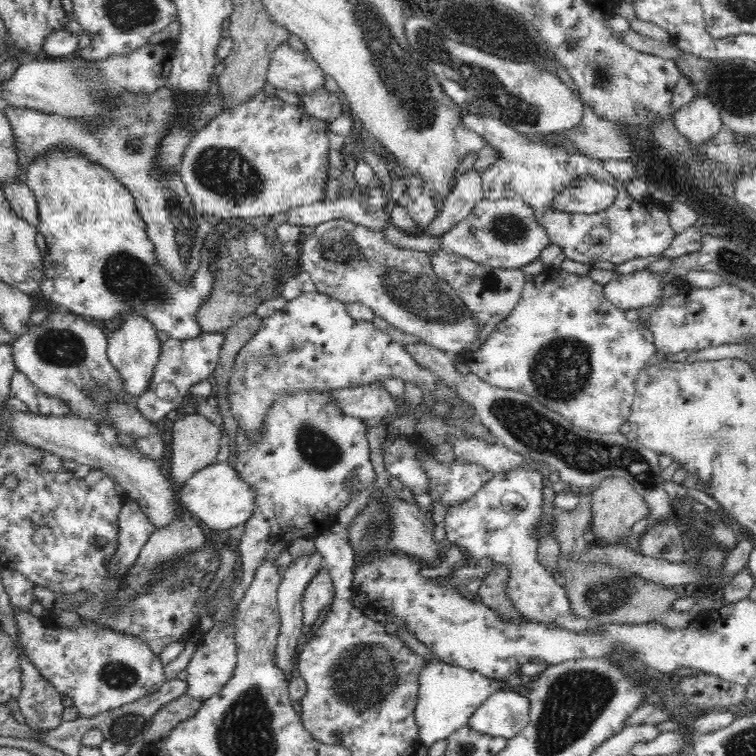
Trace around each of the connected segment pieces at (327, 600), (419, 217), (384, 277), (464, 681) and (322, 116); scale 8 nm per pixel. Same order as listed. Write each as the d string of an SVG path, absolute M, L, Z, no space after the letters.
M322 567L308 584L303 594L302 635L310 632L310 627L320 616L320 611L332 604L335 595L332 575L328 567Z
M410 186L398 200L398 204L408 209L418 230L426 228L436 217L437 203L432 194L426 194L421 187Z
M344 219L329 220L315 226L312 234L300 241L300 247L299 263L311 276L316 291L340 302L364 303L375 312L375 316L383 318L394 328L417 336L422 343L431 344L447 354L464 355L476 342L480 327L474 315L460 295L434 272L431 253L400 248L388 242L384 233Z
M427 660L427 666L418 680L415 719L419 726L419 741L430 748L436 742L444 742L458 728L469 724L474 711L493 693L500 690L500 681L488 678L477 670Z
M320 87L309 93L300 95L303 109L313 117L328 124L342 113L342 105L336 94L328 91L326 87Z

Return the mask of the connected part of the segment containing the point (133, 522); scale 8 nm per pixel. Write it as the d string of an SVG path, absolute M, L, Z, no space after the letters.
M127 497L119 515L118 548L107 564L107 570L113 578L127 574L136 562L142 547L155 531L156 527L140 511L139 504L136 504L133 498Z

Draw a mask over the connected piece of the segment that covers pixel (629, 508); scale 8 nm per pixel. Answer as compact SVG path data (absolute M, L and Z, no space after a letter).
M622 477L605 478L598 487L590 490L592 495L591 512L593 518L590 526L599 544L621 543L620 540L634 540L629 532L636 522L642 520L649 512L649 506L640 493Z

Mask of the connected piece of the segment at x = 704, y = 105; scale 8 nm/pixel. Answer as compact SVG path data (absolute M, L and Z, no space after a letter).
M696 96L682 106L674 113L673 120L680 134L696 147L706 144L724 128L719 110L705 96Z

